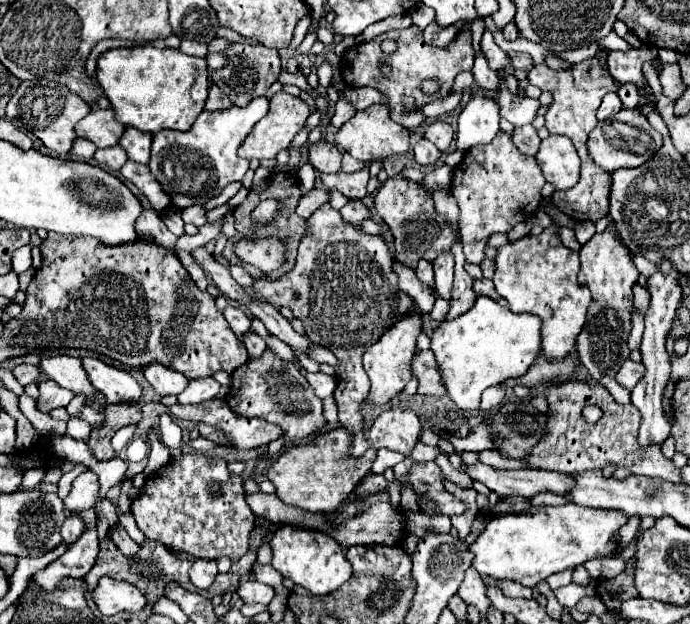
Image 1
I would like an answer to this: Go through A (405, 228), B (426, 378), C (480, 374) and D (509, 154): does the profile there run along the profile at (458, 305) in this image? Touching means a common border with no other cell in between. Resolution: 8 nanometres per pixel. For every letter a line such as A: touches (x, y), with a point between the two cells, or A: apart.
A: touches (452, 242)
B: apart
C: touches (464, 312)
D: touches (462, 247)

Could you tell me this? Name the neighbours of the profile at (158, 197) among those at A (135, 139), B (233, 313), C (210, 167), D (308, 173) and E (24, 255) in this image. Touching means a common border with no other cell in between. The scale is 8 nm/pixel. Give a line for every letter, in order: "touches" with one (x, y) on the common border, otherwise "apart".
A: touches (137, 161)
B: apart
C: touches (160, 185)
D: apart
E: apart

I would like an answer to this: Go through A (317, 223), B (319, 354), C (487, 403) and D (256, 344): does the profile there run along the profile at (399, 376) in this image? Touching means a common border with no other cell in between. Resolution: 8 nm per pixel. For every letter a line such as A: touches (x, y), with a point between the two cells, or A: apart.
A: touches (372, 345)
B: apart
C: apart
D: apart

